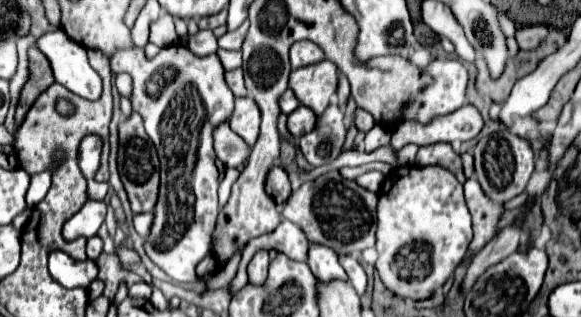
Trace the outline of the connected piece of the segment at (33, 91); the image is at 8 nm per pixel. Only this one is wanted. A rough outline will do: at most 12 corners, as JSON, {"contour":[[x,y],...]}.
{"contour":[[28,48],[30,76],[24,84],[16,122],[32,102],[54,84],[50,62],[38,48]]}

